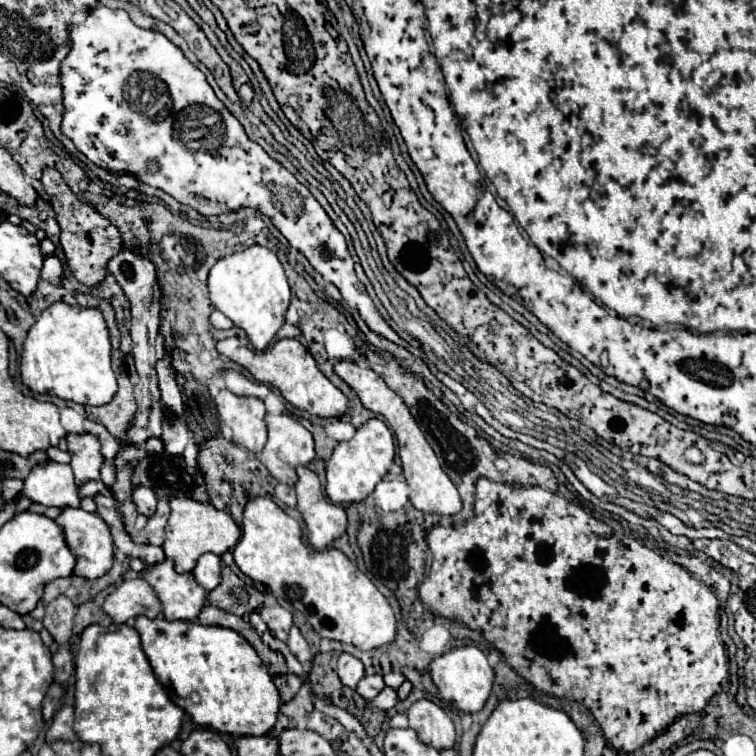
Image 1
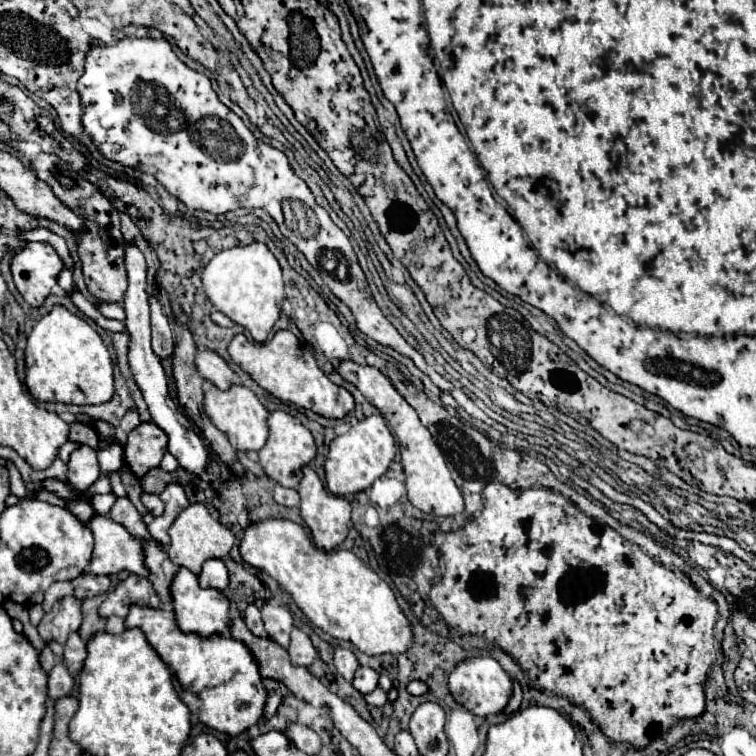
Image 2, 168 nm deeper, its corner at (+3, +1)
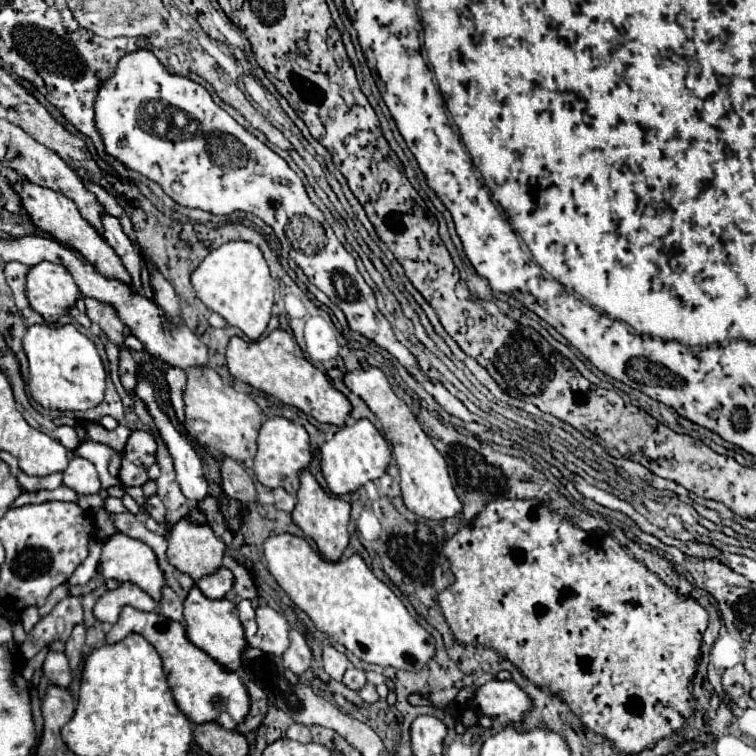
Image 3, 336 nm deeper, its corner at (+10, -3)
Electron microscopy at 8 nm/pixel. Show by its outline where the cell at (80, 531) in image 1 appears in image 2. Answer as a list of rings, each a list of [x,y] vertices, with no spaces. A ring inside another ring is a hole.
[[[95,517],[87,525],[95,537],[95,551],[91,557],[93,575],[113,575],[123,569],[141,577],[149,575],[143,543],[123,525],[109,517]]]

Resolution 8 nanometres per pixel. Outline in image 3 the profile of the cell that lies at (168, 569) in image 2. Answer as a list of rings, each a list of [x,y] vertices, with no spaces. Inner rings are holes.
[[[166,585],[162,591],[162,599],[160,599],[160,613],[172,621],[184,621],[182,617],[182,601],[180,597]]]

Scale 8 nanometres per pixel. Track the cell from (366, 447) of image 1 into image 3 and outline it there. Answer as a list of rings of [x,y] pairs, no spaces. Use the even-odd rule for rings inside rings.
[[[360,419],[352,427],[338,429],[338,433],[322,445],[320,463],[328,489],[334,495],[346,495],[354,493],[368,481],[376,481],[378,477],[382,477],[386,473],[390,457],[392,457],[390,447],[386,439],[380,435],[380,431],[368,419]]]

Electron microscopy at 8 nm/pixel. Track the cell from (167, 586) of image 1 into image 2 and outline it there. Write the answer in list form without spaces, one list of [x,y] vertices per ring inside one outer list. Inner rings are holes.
[[[181,567],[173,579],[171,585],[171,595],[173,595],[173,609],[177,617],[177,625],[185,633],[197,633],[201,637],[211,637],[211,635],[223,635],[231,627],[231,607],[229,599],[217,591],[217,589],[203,589],[197,581],[197,575]]]

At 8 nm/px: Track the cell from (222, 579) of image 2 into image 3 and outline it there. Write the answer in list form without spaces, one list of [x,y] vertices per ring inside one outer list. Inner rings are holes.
[[[220,567],[218,571],[202,577],[196,581],[196,587],[208,597],[208,599],[222,599],[230,587],[232,587],[232,573],[226,567]]]

